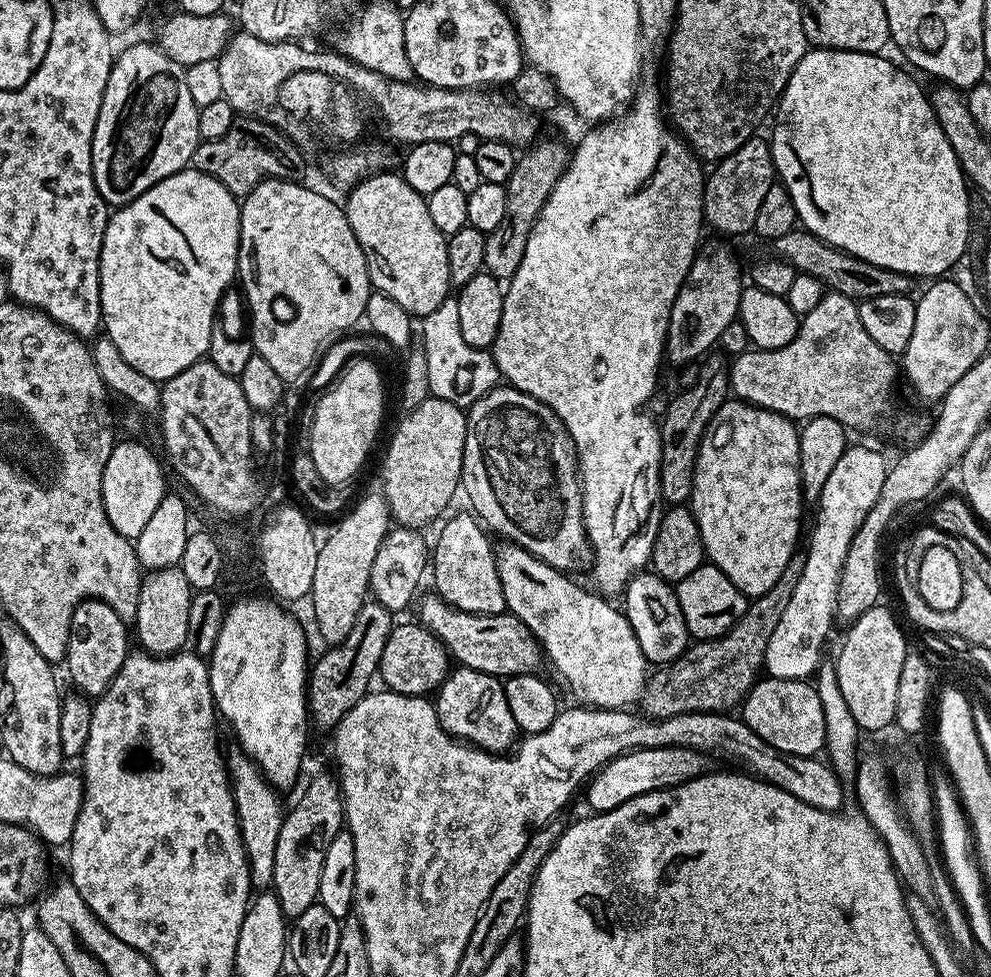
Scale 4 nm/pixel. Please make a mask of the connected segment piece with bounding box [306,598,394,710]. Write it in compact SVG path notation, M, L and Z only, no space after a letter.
M373 598L365 602L345 640L329 647L328 653L316 665L311 665L306 685L308 706L334 706L337 710L347 710L367 696L373 687L372 679L377 679L382 650L386 650L386 638L390 638L393 627L394 616L386 606Z

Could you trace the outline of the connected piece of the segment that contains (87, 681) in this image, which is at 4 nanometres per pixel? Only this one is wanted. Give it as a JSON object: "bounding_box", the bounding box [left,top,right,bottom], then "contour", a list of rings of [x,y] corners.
{"bounding_box":[66,600,130,698],"contour":[[[84,600],[79,606],[74,610],[74,614],[72,615],[72,621],[70,622],[70,634],[68,635],[68,654],[66,657],[66,665],[68,664],[68,672],[72,675],[72,680],[77,684],[79,691],[83,693],[83,695],[89,698],[99,698],[102,693],[104,693],[107,688],[110,686],[110,682],[113,678],[118,674],[118,670],[122,670],[122,666],[124,665],[124,659],[130,655],[130,647],[128,648],[128,636],[130,640],[130,632],[126,629],[126,622],[115,612],[112,607],[110,607],[106,602],[102,602],[101,600]]]}

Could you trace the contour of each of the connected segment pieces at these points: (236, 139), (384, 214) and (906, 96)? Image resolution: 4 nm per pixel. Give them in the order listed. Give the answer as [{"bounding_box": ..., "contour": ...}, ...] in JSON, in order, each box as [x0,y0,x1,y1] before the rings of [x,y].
[{"bounding_box":[191,118,304,198],"contour":[[[238,118],[230,130],[222,134],[222,138],[206,140],[197,146],[191,167],[222,182],[222,186],[226,186],[232,196],[243,198],[250,195],[264,180],[299,181],[304,172],[304,156],[300,148],[301,145],[291,136],[279,132],[265,120]]]},{"bounding_box":[346,170,454,318],"contour":[[[385,170],[368,176],[347,193],[346,211],[348,221],[368,256],[368,275],[379,291],[384,292],[394,302],[409,313],[412,318],[428,316],[444,300],[449,299],[454,285],[450,278],[450,258],[448,257],[448,237],[434,226],[430,218],[428,201],[404,181],[403,175]]]},{"bounding_box":[770,47,970,278],"contour":[[[813,47],[805,52],[796,69],[790,74],[790,82],[784,88],[774,112],[776,129],[773,130],[772,136],[770,135],[772,161],[779,183],[783,184],[786,190],[790,190],[790,198],[794,198],[796,218],[803,231],[814,233],[819,240],[832,248],[840,248],[843,252],[854,254],[866,262],[874,262],[874,266],[898,270],[913,278],[940,278],[963,261],[970,248],[970,184],[934,114],[929,93],[923,92],[914,77],[907,76],[898,65],[891,64],[886,57],[887,55],[874,52],[843,52],[837,48]]]}]

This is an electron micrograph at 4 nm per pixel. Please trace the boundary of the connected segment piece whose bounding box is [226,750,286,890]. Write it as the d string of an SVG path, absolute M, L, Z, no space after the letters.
M235 751L227 753L226 767L232 781L232 796L236 800L236 816L240 819L240 835L244 838L244 851L248 854L248 871L253 885L264 890L272 882L276 843L286 812L283 807L280 809L277 789L264 779L264 773L255 761L243 751Z

